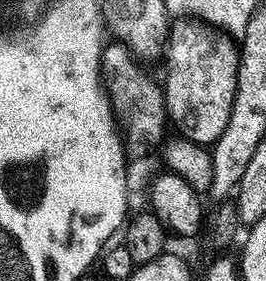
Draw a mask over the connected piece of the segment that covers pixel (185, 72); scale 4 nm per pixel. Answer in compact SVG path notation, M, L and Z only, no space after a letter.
M186 19L179 25L182 25L179 29L178 26L171 28L164 51L166 116L183 138L210 147L218 140L224 127L228 127L228 119L232 115L240 49L234 37L223 35L201 19Z

